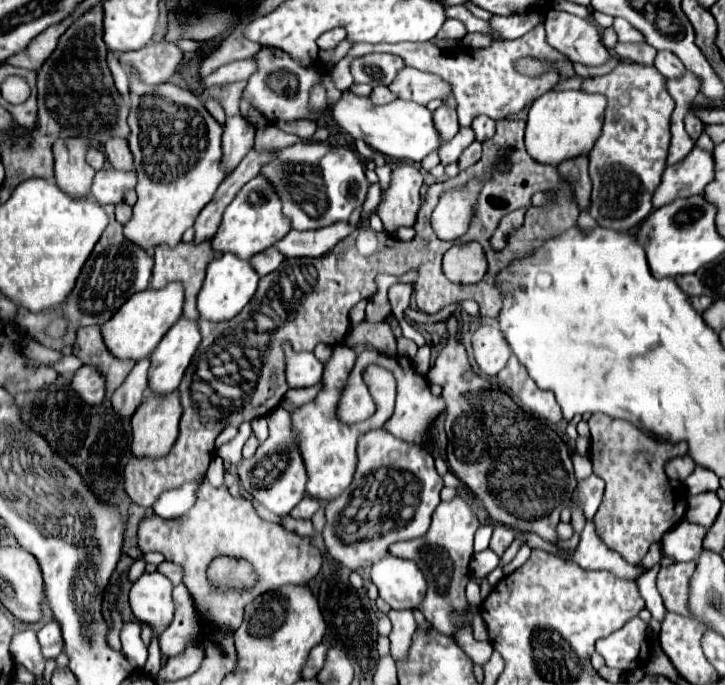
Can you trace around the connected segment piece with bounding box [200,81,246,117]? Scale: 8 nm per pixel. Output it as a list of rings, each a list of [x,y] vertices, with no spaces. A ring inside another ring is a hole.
[[[242,81],[242,83],[232,83],[232,85],[226,85],[226,87],[210,87],[210,89],[202,91],[200,99],[206,101],[210,97],[210,99],[220,101],[220,105],[226,111],[228,117],[240,115],[240,95],[242,95],[244,85],[246,83]]]

